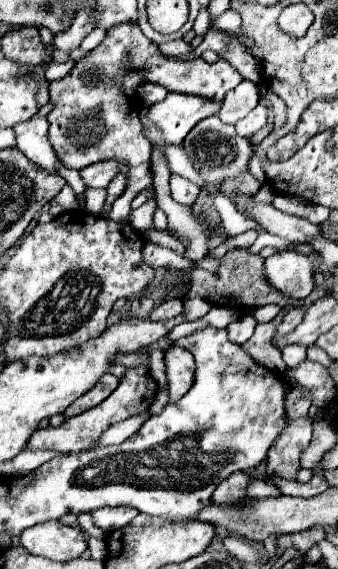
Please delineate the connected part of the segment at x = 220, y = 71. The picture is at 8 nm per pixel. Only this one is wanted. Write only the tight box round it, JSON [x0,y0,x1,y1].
[49,23,243,222]

